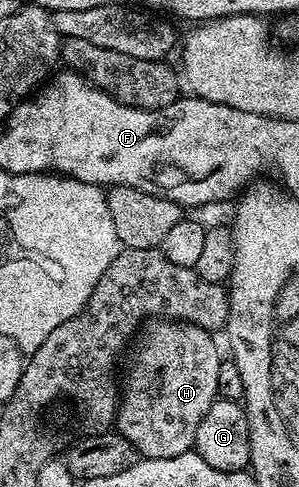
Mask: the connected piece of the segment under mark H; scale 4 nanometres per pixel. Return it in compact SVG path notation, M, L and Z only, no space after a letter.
M164 317L150 322L140 332L136 340L137 348L136 343L132 348L134 351L133 360L129 363L129 376L125 379L125 387L123 383L119 406L115 412L116 430L134 446L138 456L162 459L179 457L194 450L193 442L199 429L199 421L207 417L207 409L211 409L211 405L219 398L219 365L223 361L223 355L217 352L217 343L213 339L216 338L199 325Z

